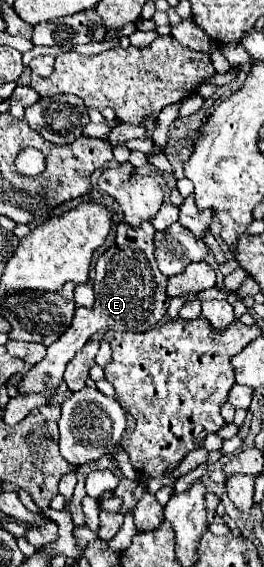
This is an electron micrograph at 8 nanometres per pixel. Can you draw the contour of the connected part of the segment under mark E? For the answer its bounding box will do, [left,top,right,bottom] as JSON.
[18,221,168,395]

